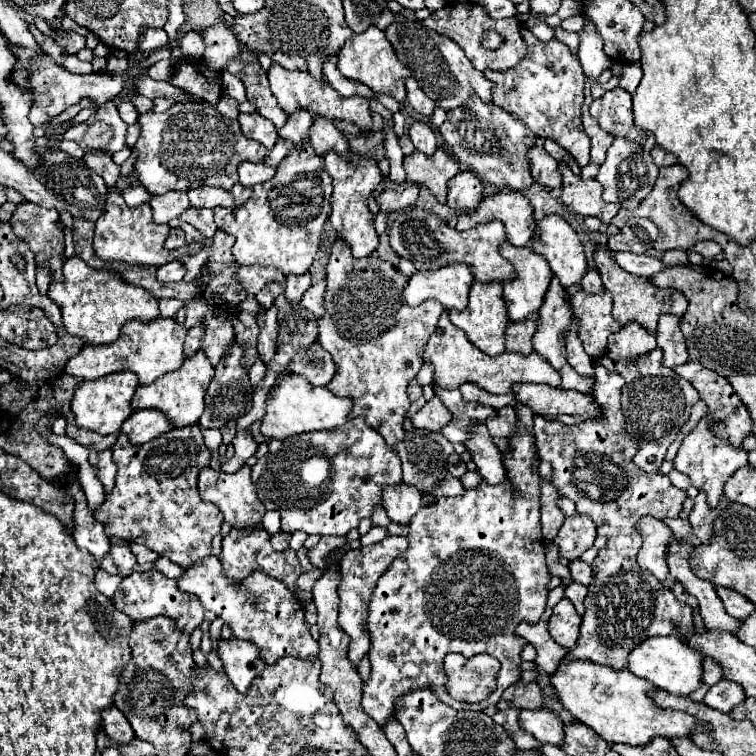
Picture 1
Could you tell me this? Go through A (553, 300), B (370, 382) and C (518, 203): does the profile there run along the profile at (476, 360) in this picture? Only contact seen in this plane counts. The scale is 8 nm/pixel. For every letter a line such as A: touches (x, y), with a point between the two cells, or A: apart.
A: touches (550, 366)
B: touches (429, 337)
C: apart

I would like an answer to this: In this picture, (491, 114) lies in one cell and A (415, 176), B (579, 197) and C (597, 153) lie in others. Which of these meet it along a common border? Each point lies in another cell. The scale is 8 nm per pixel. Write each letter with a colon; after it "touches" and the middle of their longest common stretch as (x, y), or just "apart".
A: touches (453, 156)
B: apart
C: apart

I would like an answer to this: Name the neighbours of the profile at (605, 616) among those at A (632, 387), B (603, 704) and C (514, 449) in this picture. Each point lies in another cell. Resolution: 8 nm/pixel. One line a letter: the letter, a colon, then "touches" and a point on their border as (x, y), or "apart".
A: touches (626, 427)
B: touches (596, 662)
C: touches (535, 441)

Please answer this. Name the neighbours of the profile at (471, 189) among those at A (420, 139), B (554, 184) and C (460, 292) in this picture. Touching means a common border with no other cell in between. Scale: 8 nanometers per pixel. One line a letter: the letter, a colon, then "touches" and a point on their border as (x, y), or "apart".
A: apart
B: apart
C: apart

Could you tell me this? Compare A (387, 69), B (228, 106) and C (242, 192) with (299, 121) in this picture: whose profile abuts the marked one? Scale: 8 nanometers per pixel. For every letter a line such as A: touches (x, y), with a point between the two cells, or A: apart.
A: apart
B: apart
C: apart

